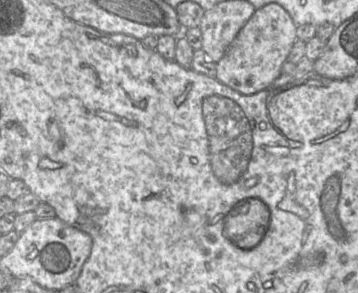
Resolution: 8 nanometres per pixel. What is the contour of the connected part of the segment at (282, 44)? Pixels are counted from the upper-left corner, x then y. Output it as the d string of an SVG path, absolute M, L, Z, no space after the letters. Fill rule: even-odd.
M269 3L256 9L225 55L217 62L215 78L243 95L269 88L297 40L297 27L290 14L277 3Z

